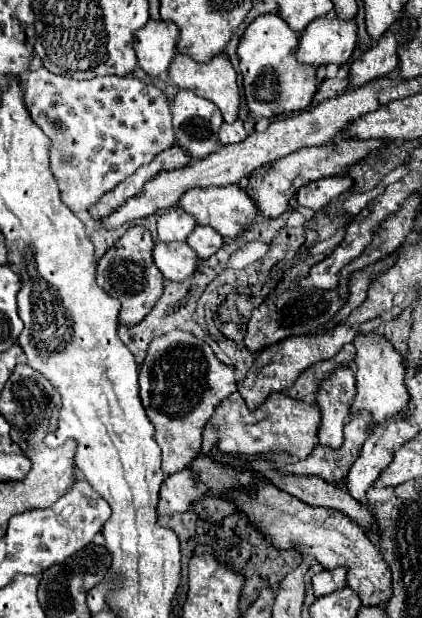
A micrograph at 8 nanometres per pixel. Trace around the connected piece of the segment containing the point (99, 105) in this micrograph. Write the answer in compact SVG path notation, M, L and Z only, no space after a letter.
M46 69L32 71L24 83L24 103L34 123L50 139L50 167L60 187L60 197L74 213L88 211L106 191L112 191L140 165L150 163L158 153L176 143L172 131L172 113L168 97L154 85L146 85L140 79L128 75L94 77L88 81L76 81L72 77L54 75Z

